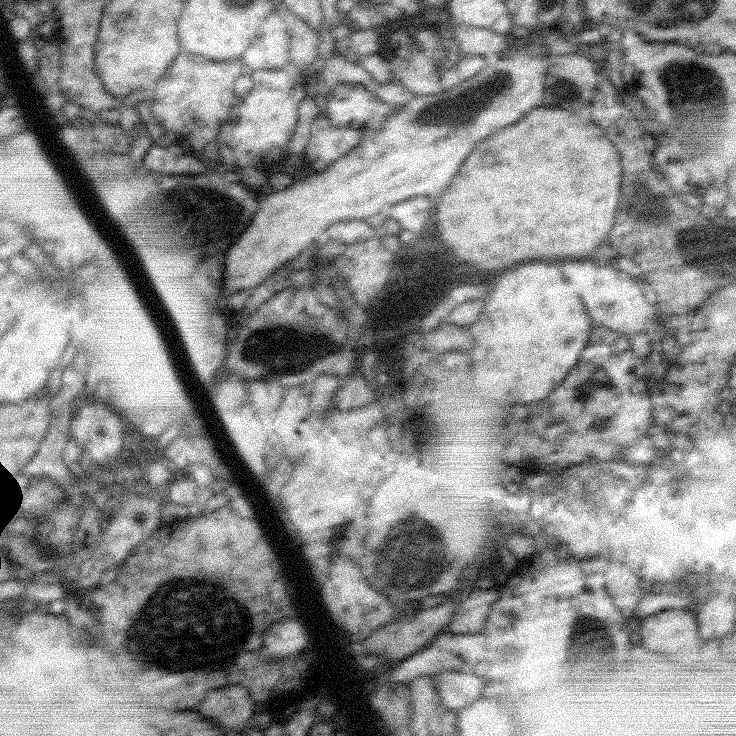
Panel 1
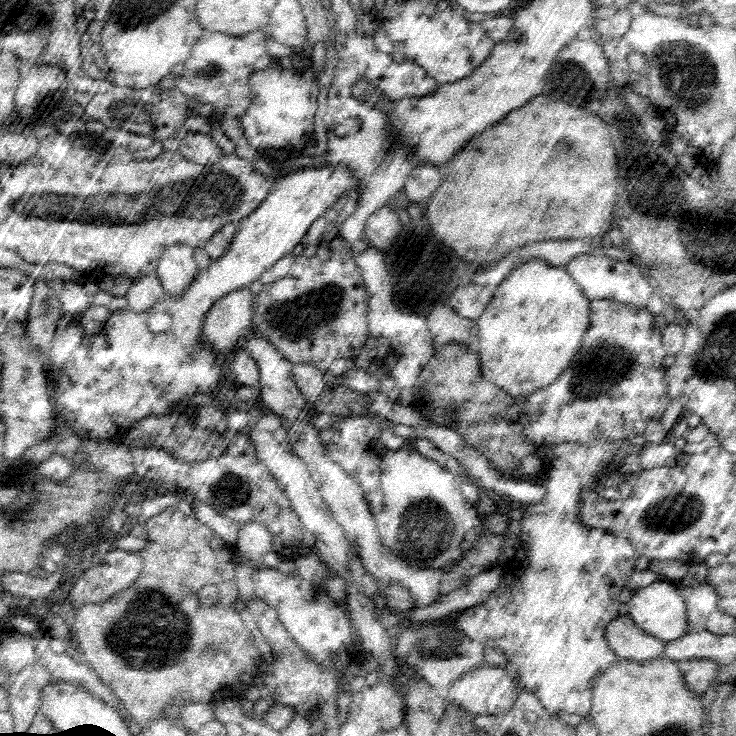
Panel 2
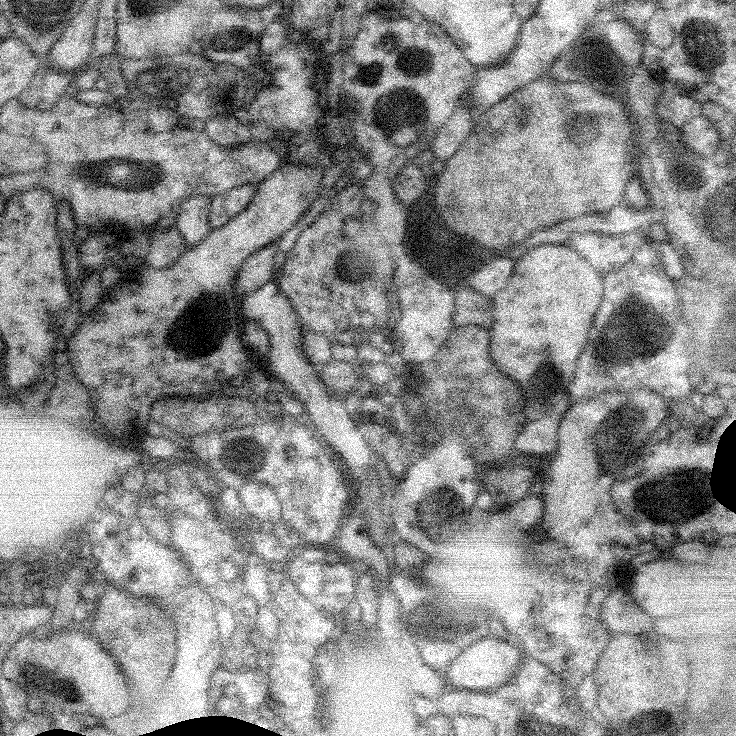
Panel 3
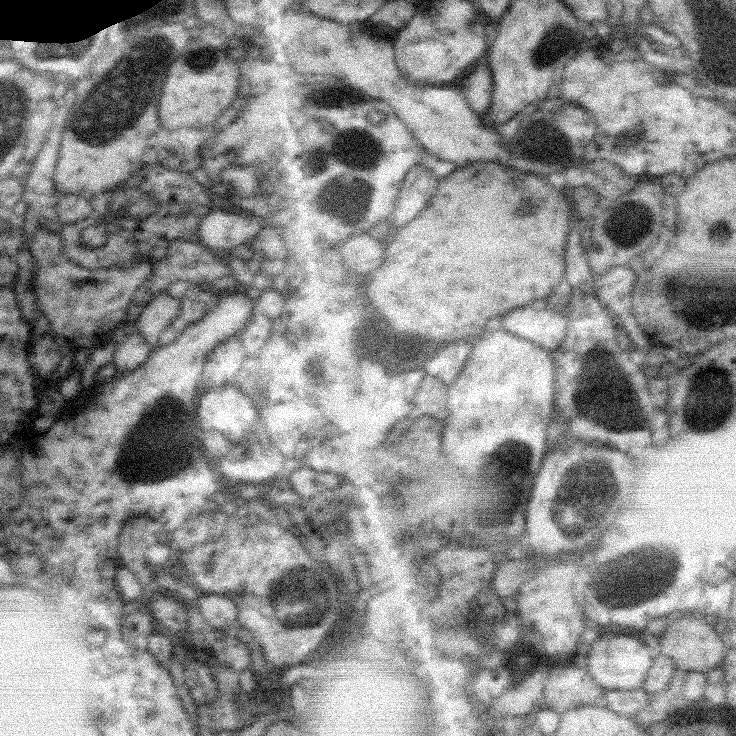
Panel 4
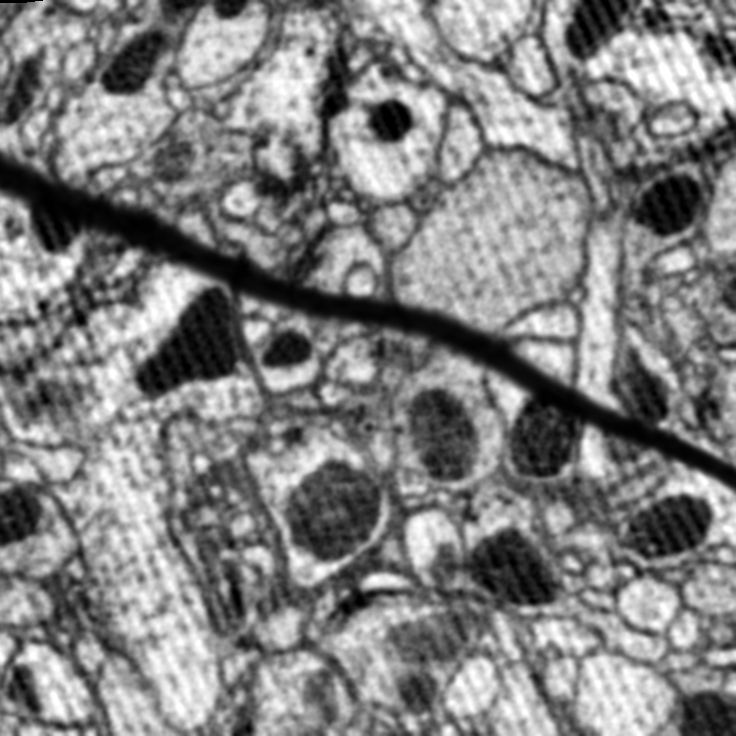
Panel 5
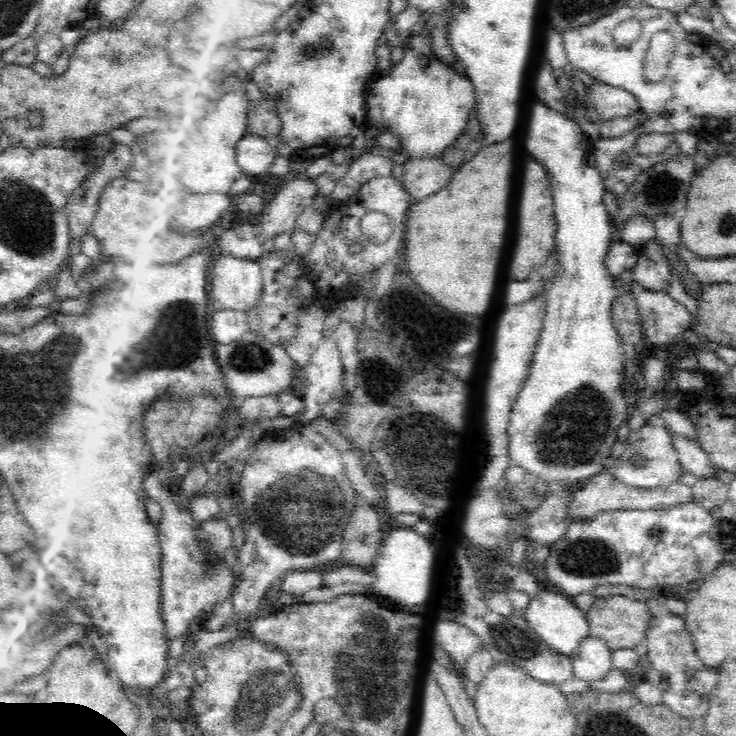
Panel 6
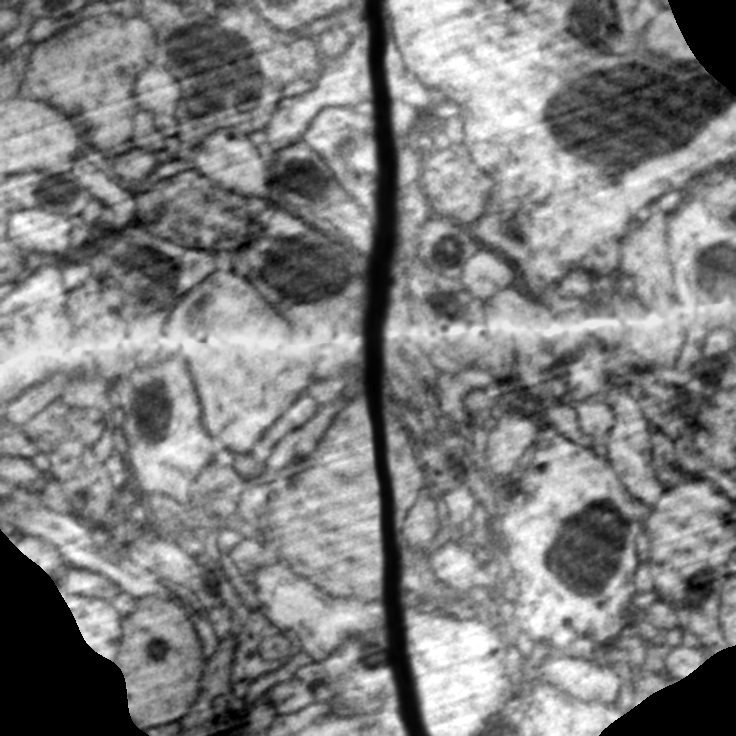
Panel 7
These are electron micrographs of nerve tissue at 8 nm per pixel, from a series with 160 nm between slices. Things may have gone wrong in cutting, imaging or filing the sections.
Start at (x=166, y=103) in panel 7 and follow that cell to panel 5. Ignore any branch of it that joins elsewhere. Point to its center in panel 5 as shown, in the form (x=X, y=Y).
(x=473, y=691)

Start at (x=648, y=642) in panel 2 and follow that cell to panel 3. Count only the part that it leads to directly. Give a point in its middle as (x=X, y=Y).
(x=620, y=614)

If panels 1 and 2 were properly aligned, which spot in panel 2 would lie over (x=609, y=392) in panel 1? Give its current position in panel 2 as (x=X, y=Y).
(x=616, y=375)

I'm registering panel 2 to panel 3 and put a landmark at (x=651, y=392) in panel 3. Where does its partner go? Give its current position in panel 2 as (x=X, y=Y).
(x=635, y=416)

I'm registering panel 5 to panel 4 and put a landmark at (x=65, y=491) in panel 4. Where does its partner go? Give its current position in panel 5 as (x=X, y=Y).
(x=105, y=387)

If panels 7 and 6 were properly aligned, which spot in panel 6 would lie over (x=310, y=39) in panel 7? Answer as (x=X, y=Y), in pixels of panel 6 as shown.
(x=264, y=634)

